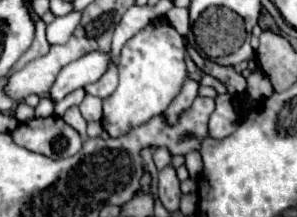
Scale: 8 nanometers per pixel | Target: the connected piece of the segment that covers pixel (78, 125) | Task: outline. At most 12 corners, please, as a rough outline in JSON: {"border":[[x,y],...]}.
{"border":[[78,106],[68,108],[64,118],[82,138],[86,138],[86,120]]}

